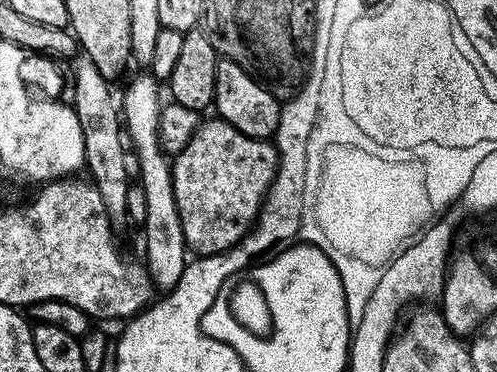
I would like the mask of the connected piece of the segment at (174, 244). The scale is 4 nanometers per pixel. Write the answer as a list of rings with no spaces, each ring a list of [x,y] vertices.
[[[140,72],[140,75],[124,90],[122,122],[126,127],[127,137],[129,139],[132,137],[131,149],[136,149],[136,158],[140,161],[138,184],[146,192],[146,220],[142,223],[142,230],[144,230],[144,255],[142,258],[147,265],[148,277],[151,278],[153,287],[171,288],[179,284],[184,271],[186,243],[172,187],[170,158],[160,144],[162,99],[160,99],[160,90],[156,86],[159,86],[157,79],[153,78],[151,73]]]

